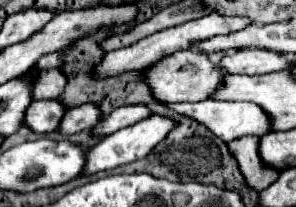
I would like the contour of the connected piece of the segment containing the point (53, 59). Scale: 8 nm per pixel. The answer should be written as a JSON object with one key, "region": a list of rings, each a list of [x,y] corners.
{"region":[[[46,54],[36,62],[36,68],[58,68],[62,64],[62,54]]]}

